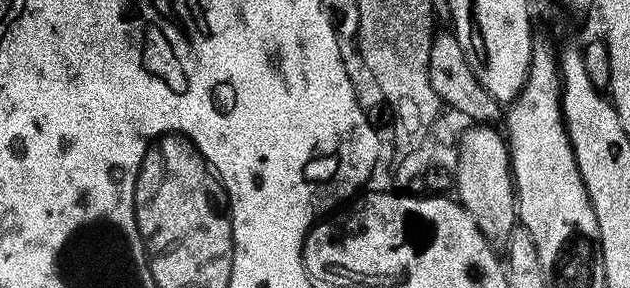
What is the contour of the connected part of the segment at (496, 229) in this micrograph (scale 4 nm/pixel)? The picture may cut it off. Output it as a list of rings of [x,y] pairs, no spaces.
[[[478,125],[475,126],[471,131],[467,131],[462,140],[458,144],[458,165],[456,167],[456,187],[454,183],[454,191],[456,189],[458,196],[457,200],[460,205],[464,208],[467,214],[471,217],[472,222],[475,224],[476,228],[480,230],[481,235],[485,235],[490,241],[507,241],[510,236],[512,236],[513,231],[517,230],[518,227],[518,207],[515,194],[515,180],[512,178],[511,174],[511,152],[507,145],[507,140],[503,137],[503,134],[499,130],[496,130],[493,126]]]

